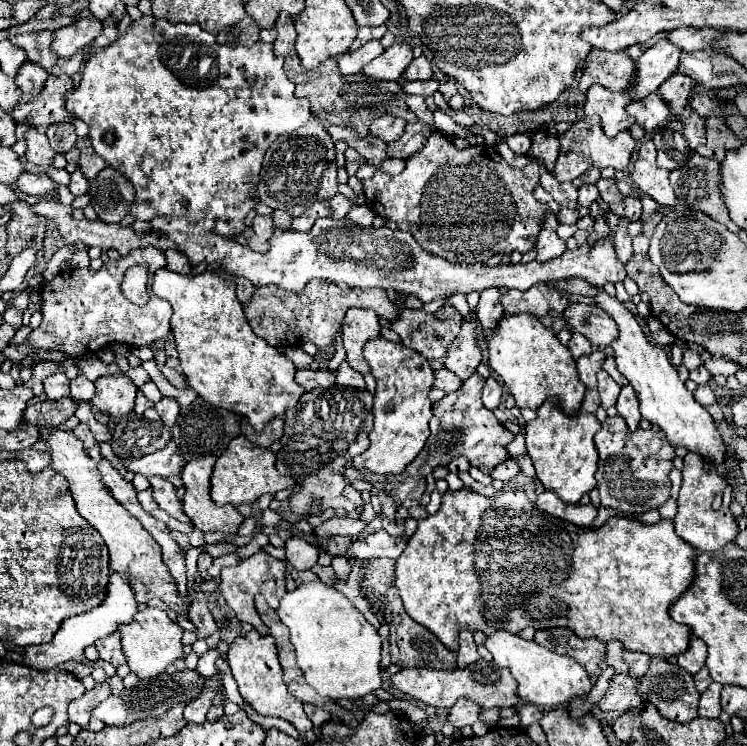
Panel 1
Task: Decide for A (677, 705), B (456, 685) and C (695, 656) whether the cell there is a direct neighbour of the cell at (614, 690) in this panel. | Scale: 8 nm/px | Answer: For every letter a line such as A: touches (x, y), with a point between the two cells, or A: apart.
A: touches (638, 693)
B: apart
C: apart

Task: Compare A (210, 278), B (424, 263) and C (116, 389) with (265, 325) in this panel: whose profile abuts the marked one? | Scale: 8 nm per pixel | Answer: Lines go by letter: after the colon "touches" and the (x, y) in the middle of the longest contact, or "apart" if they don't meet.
A: touches (255, 332)
B: touches (320, 279)
C: apart

